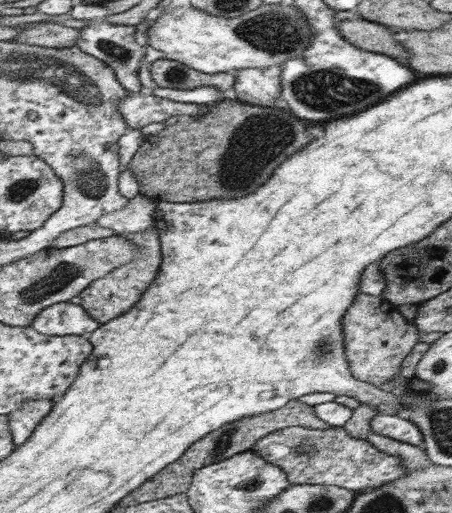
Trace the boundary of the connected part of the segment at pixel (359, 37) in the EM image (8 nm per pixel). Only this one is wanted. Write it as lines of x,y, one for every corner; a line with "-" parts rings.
343,20
337,23
342,35
362,50
379,50
379,54
395,54
395,56
409,57
405,46
399,46
398,40
393,38
394,30
385,28
381,23
359,20

